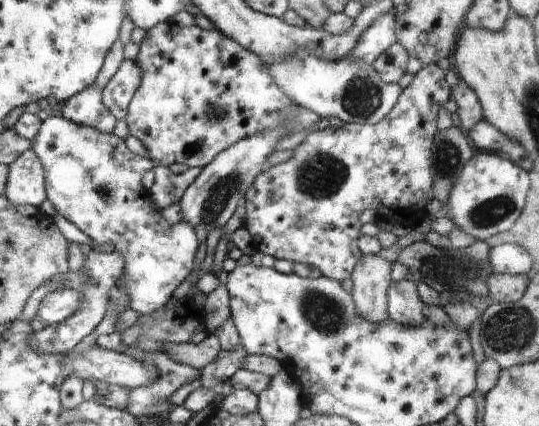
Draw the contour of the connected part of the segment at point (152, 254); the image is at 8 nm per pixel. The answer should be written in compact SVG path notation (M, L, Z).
M50 114L40 124L32 148L45 170L47 200L53 204L58 214L75 224L99 246L113 244L114 250L123 254L123 284L129 294L128 307L141 315L153 314L163 308L175 288L193 272L199 240L189 222L169 224L161 213L151 206L151 191L143 187L143 174L154 167L151 160L131 152L124 139L113 132L99 132L95 128L65 120L63 116Z

